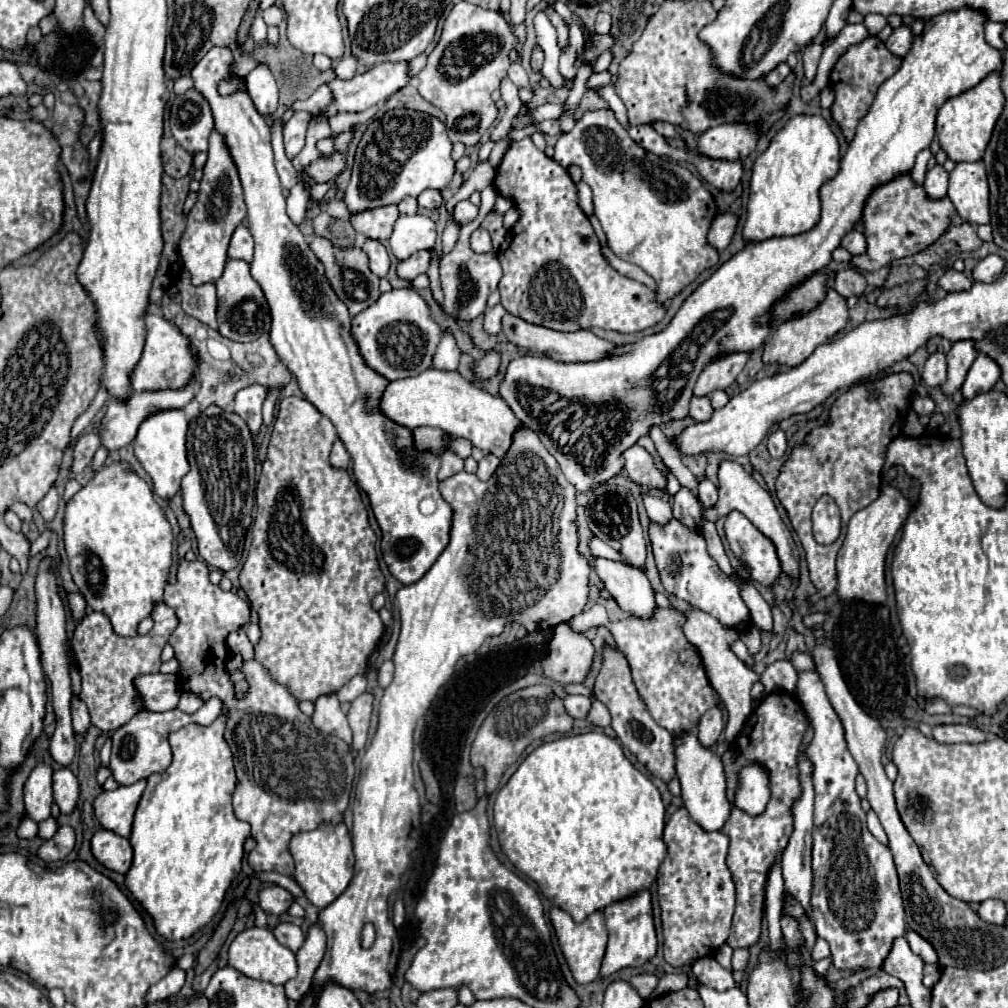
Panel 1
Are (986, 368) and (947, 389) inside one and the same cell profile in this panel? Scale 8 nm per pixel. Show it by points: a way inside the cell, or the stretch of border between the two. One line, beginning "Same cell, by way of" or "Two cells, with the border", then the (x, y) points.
Two cells, with the border (960, 390), (961, 385), (965, 382), (966, 374), (969, 372), (973, 361), (978, 357), (978, 354)

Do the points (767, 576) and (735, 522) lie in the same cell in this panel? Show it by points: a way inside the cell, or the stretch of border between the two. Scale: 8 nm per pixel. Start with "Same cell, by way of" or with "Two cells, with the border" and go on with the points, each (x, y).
Same cell, by way of (758, 566)

